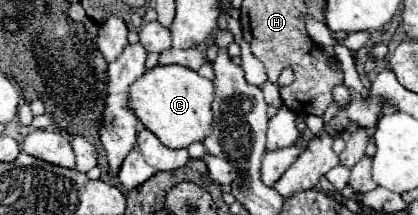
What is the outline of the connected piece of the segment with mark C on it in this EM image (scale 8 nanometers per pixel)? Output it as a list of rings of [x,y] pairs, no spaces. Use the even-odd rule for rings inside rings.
[[[156,65],[154,69],[148,69],[142,77],[138,77],[130,85],[130,97],[128,97],[128,109],[136,113],[136,117],[142,121],[142,125],[152,131],[168,149],[182,149],[196,141],[204,141],[204,137],[210,133],[212,127],[212,109],[210,103],[214,99],[214,83],[210,79],[200,77],[194,69],[182,67],[182,65]]]

